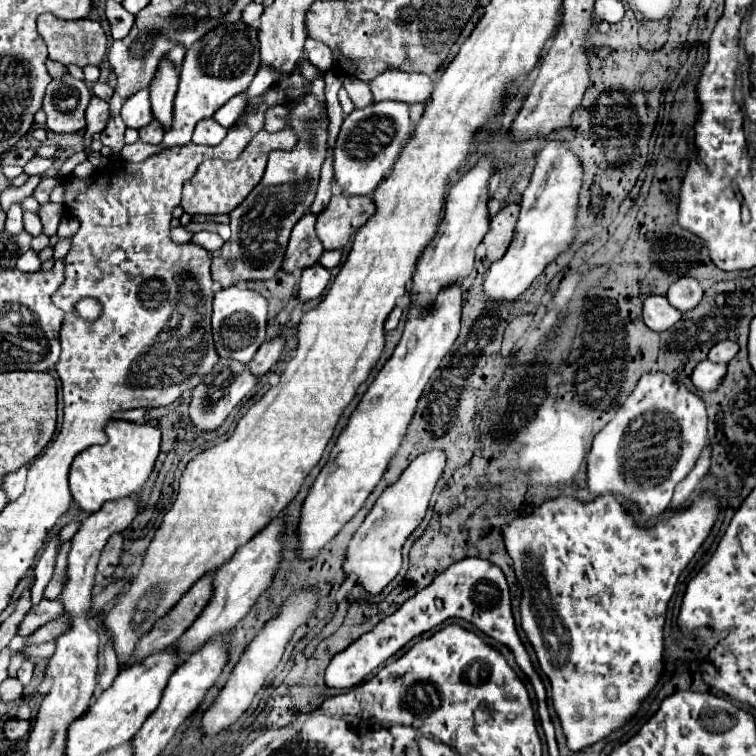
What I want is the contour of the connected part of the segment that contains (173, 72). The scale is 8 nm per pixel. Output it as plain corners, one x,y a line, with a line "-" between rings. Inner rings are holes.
163,57
149,89
151,89
153,115
163,123
165,131
167,127
171,127
171,111
177,87
179,87
179,69
167,57

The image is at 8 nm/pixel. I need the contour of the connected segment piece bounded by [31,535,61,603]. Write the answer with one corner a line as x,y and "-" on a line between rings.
59,535
51,537
43,555
39,557
37,565
35,565
35,583
31,587
31,597
35,597
35,603
39,603
43,599
43,591
47,587
47,583
53,579
53,569
55,569
55,561
57,561
57,549
59,549

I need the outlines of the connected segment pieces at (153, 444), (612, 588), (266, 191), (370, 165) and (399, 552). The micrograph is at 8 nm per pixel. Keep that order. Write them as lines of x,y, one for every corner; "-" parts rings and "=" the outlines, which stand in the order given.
109,421
105,427
107,443
89,447
79,453
71,465
69,485
75,503
89,513
95,513
103,503
137,493
149,479
157,455
161,451
161,431
151,425
129,423
129,421
=
703,489
689,507
671,517
661,517
649,529
639,527
613,495
601,495
593,501
549,499
525,517
503,525
503,545
513,559
523,591
521,627
535,649
541,671
551,681
553,707
571,751
583,751
627,725
665,673
663,627
667,603
675,593
681,571
709,537
717,517
719,499
=
313,93
303,95
289,111
285,107
271,107
271,111
267,111
265,131
275,133
291,127
297,135
297,145
291,151
271,151
261,183
231,213
231,239
225,241
221,249
213,251
211,265
213,281
223,289
247,281
273,279
281,269
289,233
311,207
317,193
321,167
327,159
329,117
323,115
323,111
325,103
321,103
=
375,103
363,109
353,109
339,131
333,149
333,171
335,183
345,195
373,195
381,183
385,171
395,163
403,135
411,129
409,105
405,103
=
427,451
419,455
399,477
397,483
389,485
381,497
377,499
371,515
367,515
365,523
355,531
347,545
343,573
347,579
353,579
369,595
379,595
401,571
403,563
403,545
407,537
421,525
427,513
429,499
433,495
435,483
441,477
445,467
443,451

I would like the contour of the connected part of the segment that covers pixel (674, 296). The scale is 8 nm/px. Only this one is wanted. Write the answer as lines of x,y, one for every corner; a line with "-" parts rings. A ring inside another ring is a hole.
681,277
677,279
669,291
667,291
667,299
673,307
677,307
681,313
691,311
691,307
697,307
699,301
703,297
703,289
699,285
697,279
691,277

